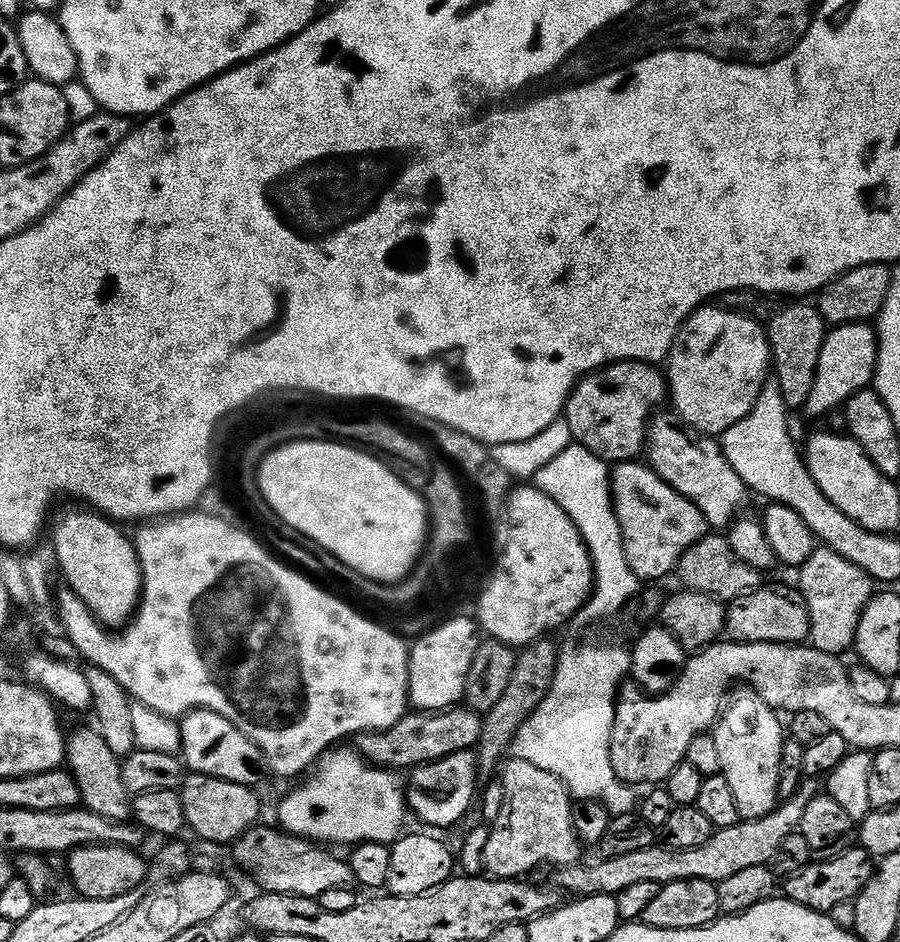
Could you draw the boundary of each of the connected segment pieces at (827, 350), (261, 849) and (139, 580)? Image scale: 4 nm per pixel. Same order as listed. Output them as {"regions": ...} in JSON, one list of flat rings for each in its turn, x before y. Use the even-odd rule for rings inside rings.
{"regions":[[[871,323,842,324,833,327,825,335,822,354,806,412,812,416,824,416,835,408,843,409,856,392,863,392,875,381,876,359,880,353,878,332]],[[257,826,240,837,231,852,237,866,245,868,261,884,264,892,319,900,320,896,335,888,355,889,357,882,351,863,347,859,339,860,320,848,323,847,309,846,283,830,275,832,272,828]],[[80,510,84,512,68,512,60,521,56,524,56,536,54,536,54,543,57,550,57,562,59,564,59,571,64,572,67,587,71,588,73,592,78,594,78,598,82,598,82,602,86,602,86,606,96,617,96,621,99,624,103,624,105,628,109,630,124,630,132,623,139,607,140,602,144,594,144,572,140,569,140,556,136,552,135,543,123,532,123,527,117,526,113,521,109,520,107,516,100,515,95,510]]]}

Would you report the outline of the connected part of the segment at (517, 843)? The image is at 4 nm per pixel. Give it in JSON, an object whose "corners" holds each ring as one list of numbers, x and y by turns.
{"corners":[[512,759,502,768,504,828,491,829,484,851,483,871,497,880,520,880,531,877,528,875,539,868,563,870,579,865,582,841,576,835,572,793,554,774,528,760]]}

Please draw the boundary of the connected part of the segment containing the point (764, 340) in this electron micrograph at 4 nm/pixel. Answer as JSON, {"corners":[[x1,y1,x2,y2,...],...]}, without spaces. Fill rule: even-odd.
{"corners":[[701,306,684,321,666,361,671,407,691,428,720,438,750,414,773,364,768,333,757,321,719,306]]}

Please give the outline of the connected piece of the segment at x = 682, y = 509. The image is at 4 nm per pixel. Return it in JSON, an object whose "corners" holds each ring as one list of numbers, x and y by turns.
{"corners":[[620,462,611,469,612,478,612,502,616,509,616,517,620,523,620,532,624,535,624,553,630,570,636,575,637,580,660,580,677,571,680,567,680,560,690,551,694,545,709,535,710,525,708,519,678,490,666,483,647,463,641,462]]}

